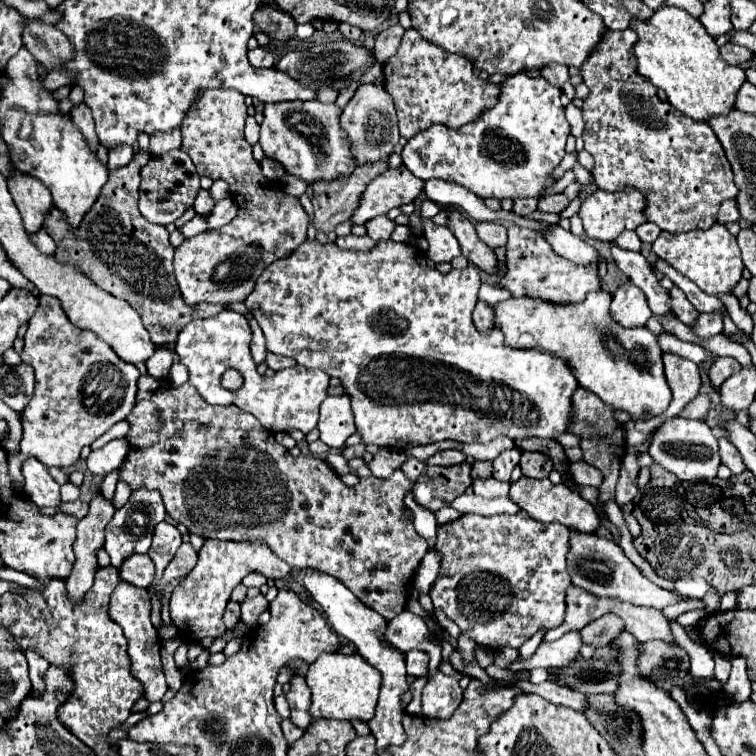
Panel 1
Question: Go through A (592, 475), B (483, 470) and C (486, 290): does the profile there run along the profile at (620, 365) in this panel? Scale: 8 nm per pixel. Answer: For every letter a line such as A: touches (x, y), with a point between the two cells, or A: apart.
A: apart
B: apart
C: touches (502, 301)

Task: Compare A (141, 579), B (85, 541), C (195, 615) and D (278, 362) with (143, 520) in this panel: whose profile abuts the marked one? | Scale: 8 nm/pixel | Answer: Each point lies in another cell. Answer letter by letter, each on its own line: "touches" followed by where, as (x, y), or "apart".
A: touches (130, 555)
B: touches (105, 527)
C: apart
D: apart

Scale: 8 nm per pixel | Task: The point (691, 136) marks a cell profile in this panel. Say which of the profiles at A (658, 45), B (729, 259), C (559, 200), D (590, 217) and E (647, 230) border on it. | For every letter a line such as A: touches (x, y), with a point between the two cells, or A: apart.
A: touches (637, 62)
B: touches (689, 230)
C: apart
D: touches (627, 188)
E: touches (655, 223)

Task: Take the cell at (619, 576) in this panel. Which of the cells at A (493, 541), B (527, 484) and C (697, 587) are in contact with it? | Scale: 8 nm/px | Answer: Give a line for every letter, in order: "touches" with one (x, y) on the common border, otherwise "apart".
A: touches (566, 560)
B: touches (586, 532)
C: touches (681, 594)

